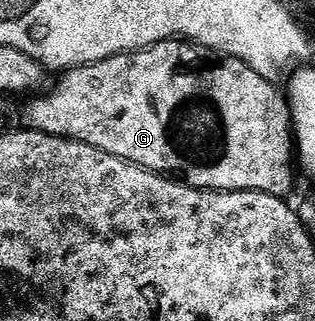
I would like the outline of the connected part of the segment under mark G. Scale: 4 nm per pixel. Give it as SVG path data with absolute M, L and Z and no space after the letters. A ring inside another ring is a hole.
M179 42L156 44L154 48L145 48L141 52L124 52L122 56L114 56L96 64L88 64L85 68L68 71L64 75L67 77L52 90L48 100L35 100L28 106L27 124L31 127L28 129L64 142L85 144L105 153L106 156L116 156L117 159L135 164L147 172L155 172L158 176L180 181L191 188L200 188L203 192L260 192L269 196L290 197L291 187L295 184L296 165L293 163L293 129L289 119L289 102L284 93L280 89L278 92L272 81L261 78L261 74L257 74L257 70L253 70L248 64L219 62L223 64L217 65L216 68L186 72L183 69L183 48L184 45Z

